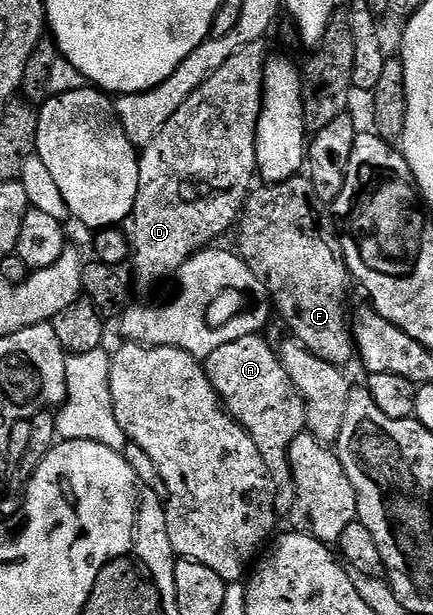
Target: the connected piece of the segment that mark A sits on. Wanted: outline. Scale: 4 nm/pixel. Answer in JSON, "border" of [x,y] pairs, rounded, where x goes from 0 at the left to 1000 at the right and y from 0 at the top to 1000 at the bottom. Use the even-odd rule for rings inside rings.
{"border":[[[594,543],[522,556],[522,563],[503,563],[494,576],[469,580],[467,590],[517,668],[564,694],[577,712],[587,712],[587,725],[596,725],[596,738],[605,738],[605,751],[633,795],[640,834],[665,836],[674,831],[684,808],[665,733],[670,719],[679,719],[679,712],[704,701],[707,673],[697,647],[684,639],[640,571],[605,548]]]}

